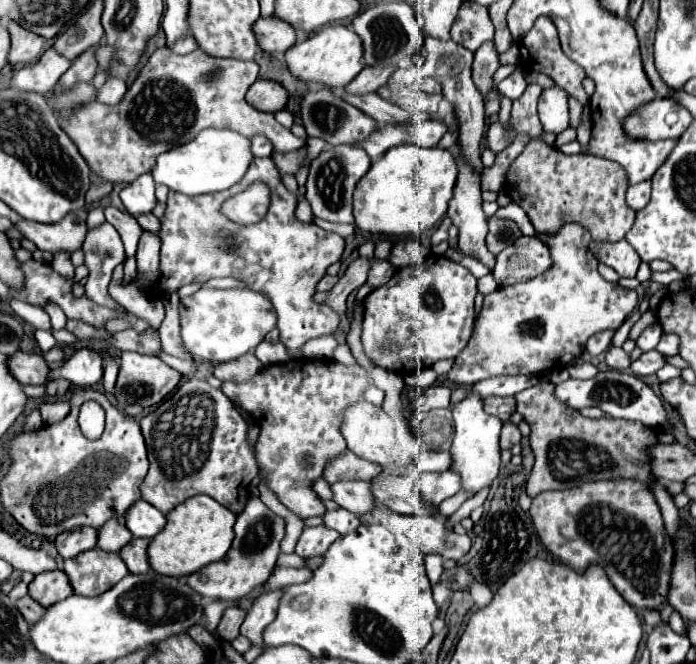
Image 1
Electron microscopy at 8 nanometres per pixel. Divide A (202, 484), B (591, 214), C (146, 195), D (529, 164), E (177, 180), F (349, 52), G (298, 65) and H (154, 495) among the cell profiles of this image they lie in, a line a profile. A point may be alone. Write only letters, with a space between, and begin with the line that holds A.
A H
B D
C
E
F G

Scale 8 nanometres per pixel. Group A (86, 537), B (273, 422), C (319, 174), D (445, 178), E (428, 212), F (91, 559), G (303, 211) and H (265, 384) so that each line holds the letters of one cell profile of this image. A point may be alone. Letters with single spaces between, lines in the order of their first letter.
A
B H
C
D E
F
G

